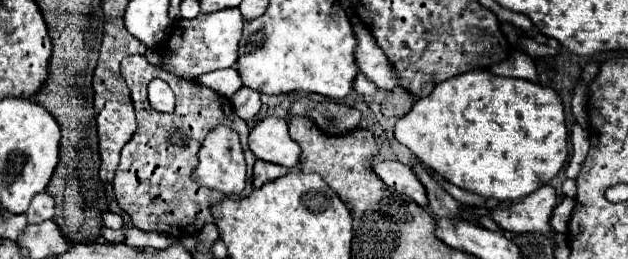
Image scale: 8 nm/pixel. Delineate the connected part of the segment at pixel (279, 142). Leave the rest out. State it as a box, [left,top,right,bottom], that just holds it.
[249,117,301,169]

